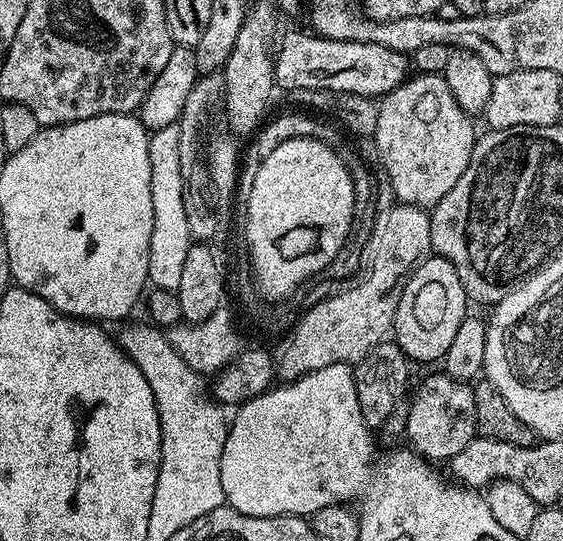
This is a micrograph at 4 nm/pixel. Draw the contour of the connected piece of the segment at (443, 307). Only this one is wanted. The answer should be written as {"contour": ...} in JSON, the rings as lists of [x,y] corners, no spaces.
{"contour":[[[432,255],[426,261],[422,261],[417,266],[414,273],[407,281],[407,286],[403,288],[403,294],[399,299],[411,299],[413,293],[433,293],[433,303],[421,313],[421,317],[413,323],[411,317],[395,317],[393,326],[393,340],[401,347],[401,351],[412,362],[435,361],[442,362],[445,351],[449,351],[449,343],[453,343],[453,335],[457,335],[457,327],[469,315],[469,298],[453,263],[449,263],[445,258]]]}

